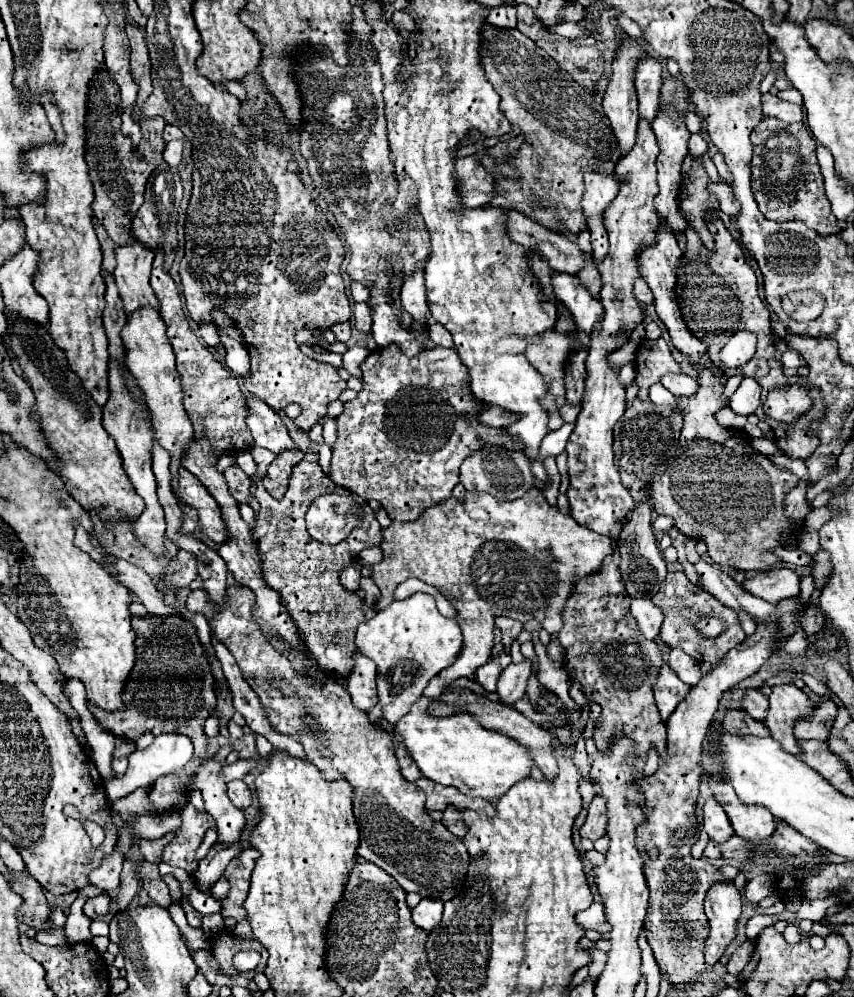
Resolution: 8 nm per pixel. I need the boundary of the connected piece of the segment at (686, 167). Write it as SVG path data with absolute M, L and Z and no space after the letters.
M687 154L681 172L685 172L689 176L687 180L683 180L685 192L683 192L683 198L681 198L681 212L689 220L689 226L701 236L703 244L707 248L713 248L713 234L707 230L703 216L711 208L717 210L717 200L707 192L709 176L703 168L701 158L691 158Z

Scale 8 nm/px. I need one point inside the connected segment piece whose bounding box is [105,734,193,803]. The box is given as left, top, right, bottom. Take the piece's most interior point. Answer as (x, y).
(170, 752)

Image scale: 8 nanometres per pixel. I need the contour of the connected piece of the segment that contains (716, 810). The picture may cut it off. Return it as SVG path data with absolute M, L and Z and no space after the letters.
M713 796L707 798L703 806L703 828L709 834L709 838L715 842L725 842L733 836L733 826L729 824L725 810Z

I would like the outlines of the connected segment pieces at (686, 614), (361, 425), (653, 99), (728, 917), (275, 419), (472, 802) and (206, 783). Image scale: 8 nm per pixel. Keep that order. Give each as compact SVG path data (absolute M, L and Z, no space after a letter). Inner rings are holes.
M669 572L665 582L661 584L659 592L651 598L651 602L657 608L661 608L663 616L665 616L661 634L659 634L661 640L671 648L675 648L675 646L681 648L685 654L689 654L697 662L715 664L717 660L721 660L721 656L725 656L731 648L735 648L737 644L741 644L745 640L737 614L731 608L725 608L719 600L711 600L709 592L705 592L697 584L693 584L683 572ZM705 612L713 612L713 616L721 616L721 620L725 620L725 632L721 632L721 636L717 636L713 640L701 636L701 632L697 632L697 628L693 628L693 616L705 616Z
M391 344L373 350L361 364L361 370L363 390L355 400L345 402L345 410L337 418L337 440L333 444L333 458L327 476L333 484L361 496L363 500L377 500L391 520L415 520L431 504L451 498L451 490L459 482L461 462L481 446L501 444L513 450L521 448L517 438L509 436L504 428L481 426L469 416L481 406L481 402L471 394L469 372L461 364L455 348L435 346L408 358L398 345Z
M643 56L635 68L635 90L639 96L639 114L645 120L655 120L661 102L663 66L653 56Z
M717 882L705 896L705 914L709 918L709 938L705 940L705 962L713 966L725 946L735 938L735 922L741 916L741 894L733 882Z
M247 394L245 402L249 408L247 426L249 426L257 446L267 448L273 454L279 454L281 450L287 450L287 448L297 448L297 444L291 440L283 420L279 418L277 412L273 412L261 398L257 398L253 394Z
M419 778L417 782L417 788L421 792L425 792L427 796L427 802L425 802L425 808L427 810L441 810L449 804L457 806L457 808L471 808L475 812L483 812L487 816L493 816L495 808L483 800L483 798L471 798L471 796L465 796L463 792L459 792L457 788L453 786L443 786L443 784L435 784L431 780L425 780L425 778Z
M207 760L195 770L191 788L201 790L205 800L205 810L215 818L219 842L223 846L235 846L241 838L241 832L247 820L245 820L245 814L239 808L235 808L227 798L227 792L225 792L227 784L219 778L221 768L223 766L217 764L215 760Z

